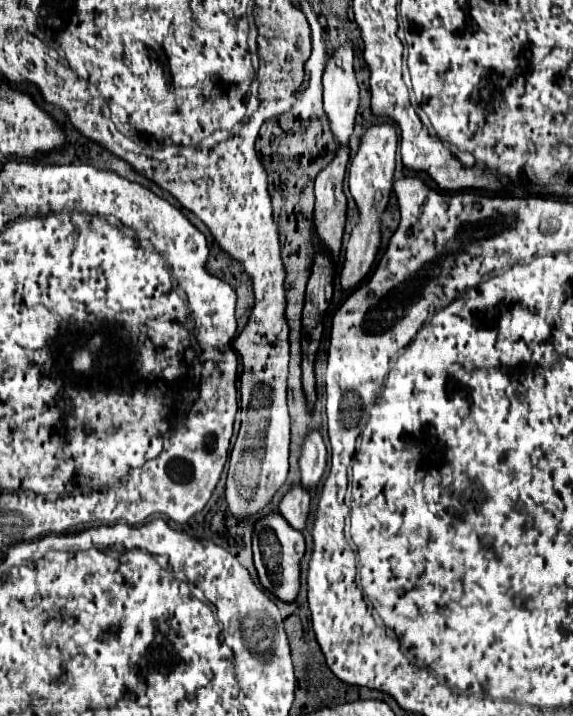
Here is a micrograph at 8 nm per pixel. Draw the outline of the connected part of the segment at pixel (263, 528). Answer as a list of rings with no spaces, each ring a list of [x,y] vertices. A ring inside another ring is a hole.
[[[272,510],[254,522],[252,550],[254,550],[254,566],[258,570],[260,584],[266,590],[270,590],[276,598],[284,602],[292,602],[300,588],[300,558],[304,556],[302,532],[288,526],[288,520],[284,520],[284,516],[278,510]]]

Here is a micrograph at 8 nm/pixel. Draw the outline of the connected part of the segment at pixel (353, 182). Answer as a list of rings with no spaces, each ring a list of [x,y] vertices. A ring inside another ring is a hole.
[[[388,122],[372,124],[362,134],[358,152],[350,162],[348,184],[350,184],[350,194],[356,200],[358,210],[360,210],[360,222],[352,230],[352,236],[348,240],[346,254],[344,254],[344,266],[340,270],[340,284],[344,290],[354,288],[358,282],[362,282],[376,260],[376,254],[380,248],[380,214],[384,212],[388,204],[392,182],[394,182],[392,178],[394,178],[394,168],[396,168],[396,146],[398,146],[398,138],[392,124]]]

